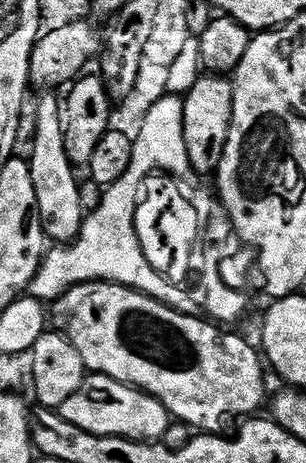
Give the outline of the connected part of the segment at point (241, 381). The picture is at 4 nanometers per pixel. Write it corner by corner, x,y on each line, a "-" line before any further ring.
102,281
78,283
50,306
51,325
66,335
74,348
78,348
85,371
105,374
122,384
133,386
135,390
154,396
167,408
173,419
186,423
193,431
219,435
223,431
220,429
224,422
231,418
243,419
259,411
256,409
264,402
266,366
261,351
255,345
252,347
244,338
223,342
211,321
203,322
195,316
195,313
184,313
167,306
142,291

